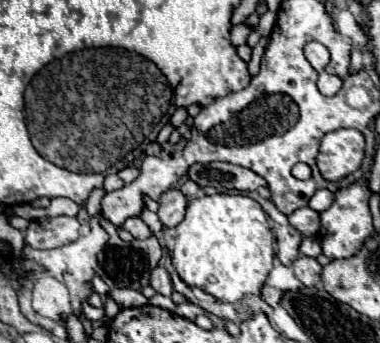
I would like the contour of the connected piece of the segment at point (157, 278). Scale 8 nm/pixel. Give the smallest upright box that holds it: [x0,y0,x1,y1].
[149,266,173,296]

